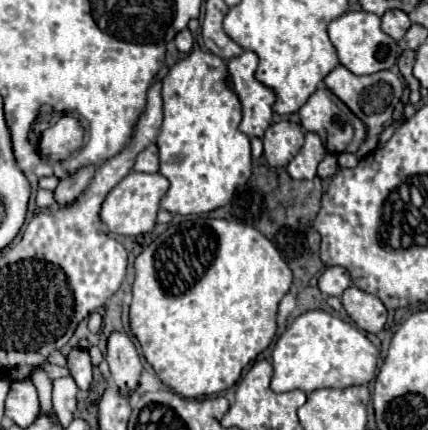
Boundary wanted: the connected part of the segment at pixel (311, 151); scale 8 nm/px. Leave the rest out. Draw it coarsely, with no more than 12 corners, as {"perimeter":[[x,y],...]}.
{"perimeter":[[317,133],[305,145],[287,165],[293,179],[313,179],[327,155]]}

